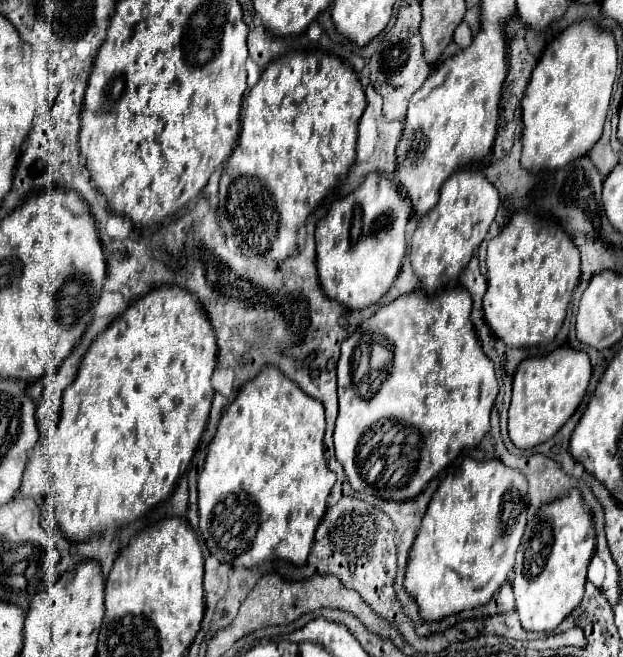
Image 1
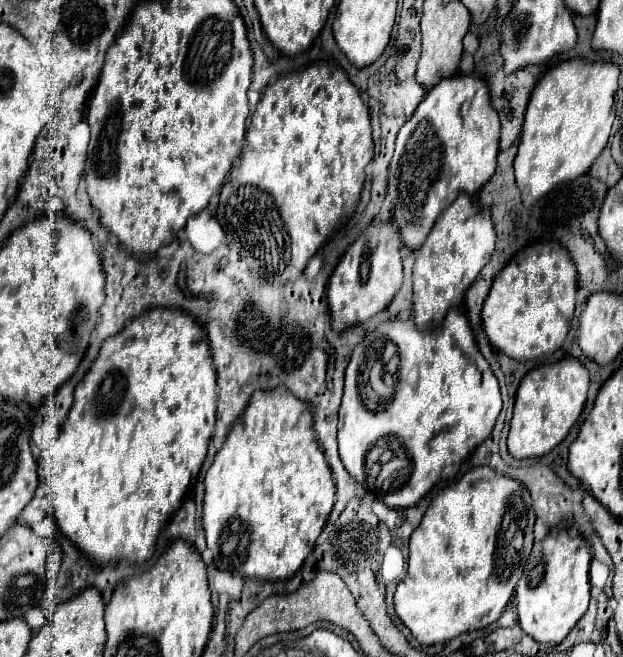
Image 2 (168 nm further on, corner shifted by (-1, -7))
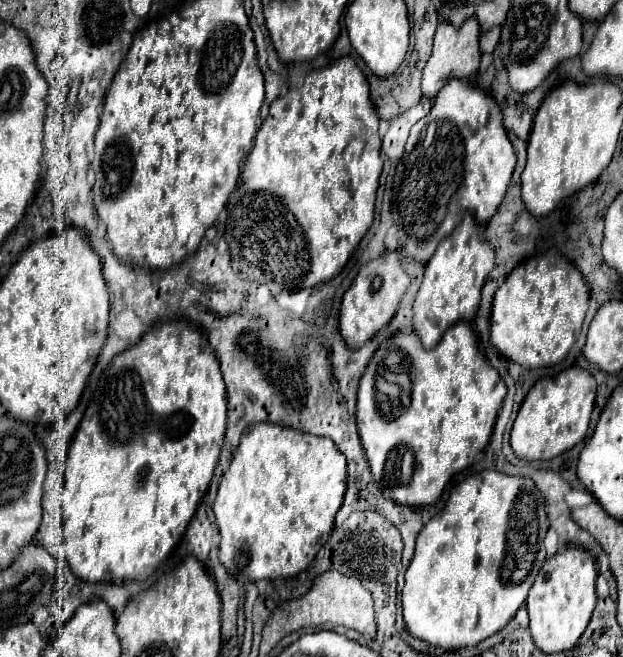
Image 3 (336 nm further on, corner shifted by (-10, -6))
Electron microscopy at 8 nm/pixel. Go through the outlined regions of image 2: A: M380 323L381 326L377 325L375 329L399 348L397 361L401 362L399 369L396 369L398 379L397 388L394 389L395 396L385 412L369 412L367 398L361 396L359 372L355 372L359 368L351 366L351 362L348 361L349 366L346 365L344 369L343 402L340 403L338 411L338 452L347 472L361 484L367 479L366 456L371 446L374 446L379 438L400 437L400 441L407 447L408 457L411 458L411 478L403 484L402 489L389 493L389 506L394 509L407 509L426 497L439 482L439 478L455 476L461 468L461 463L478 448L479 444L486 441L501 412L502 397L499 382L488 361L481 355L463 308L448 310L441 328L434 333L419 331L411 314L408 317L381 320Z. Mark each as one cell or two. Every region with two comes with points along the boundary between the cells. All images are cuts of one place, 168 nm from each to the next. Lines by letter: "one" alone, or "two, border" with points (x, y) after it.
A: one

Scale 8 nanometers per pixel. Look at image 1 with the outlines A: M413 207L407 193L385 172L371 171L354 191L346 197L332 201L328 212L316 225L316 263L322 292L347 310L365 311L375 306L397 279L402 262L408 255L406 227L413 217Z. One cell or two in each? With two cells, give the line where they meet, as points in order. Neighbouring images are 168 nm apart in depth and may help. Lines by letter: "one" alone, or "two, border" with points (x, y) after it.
A: one

